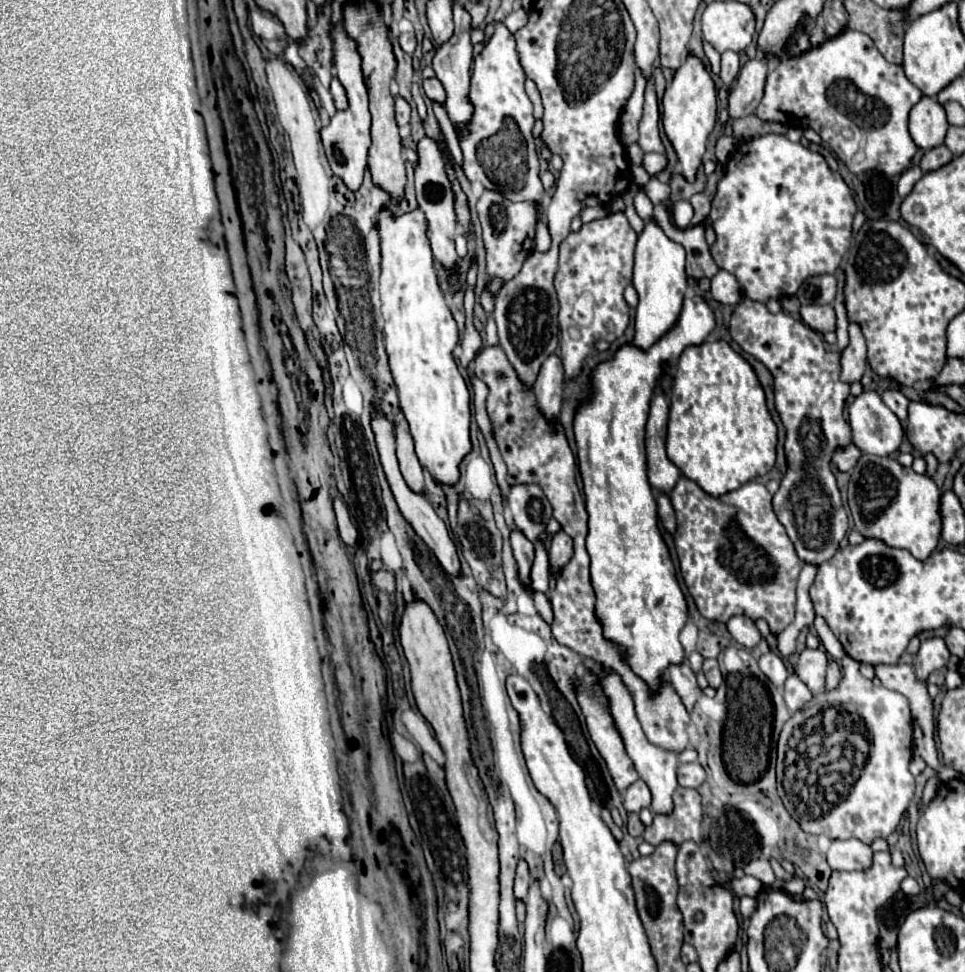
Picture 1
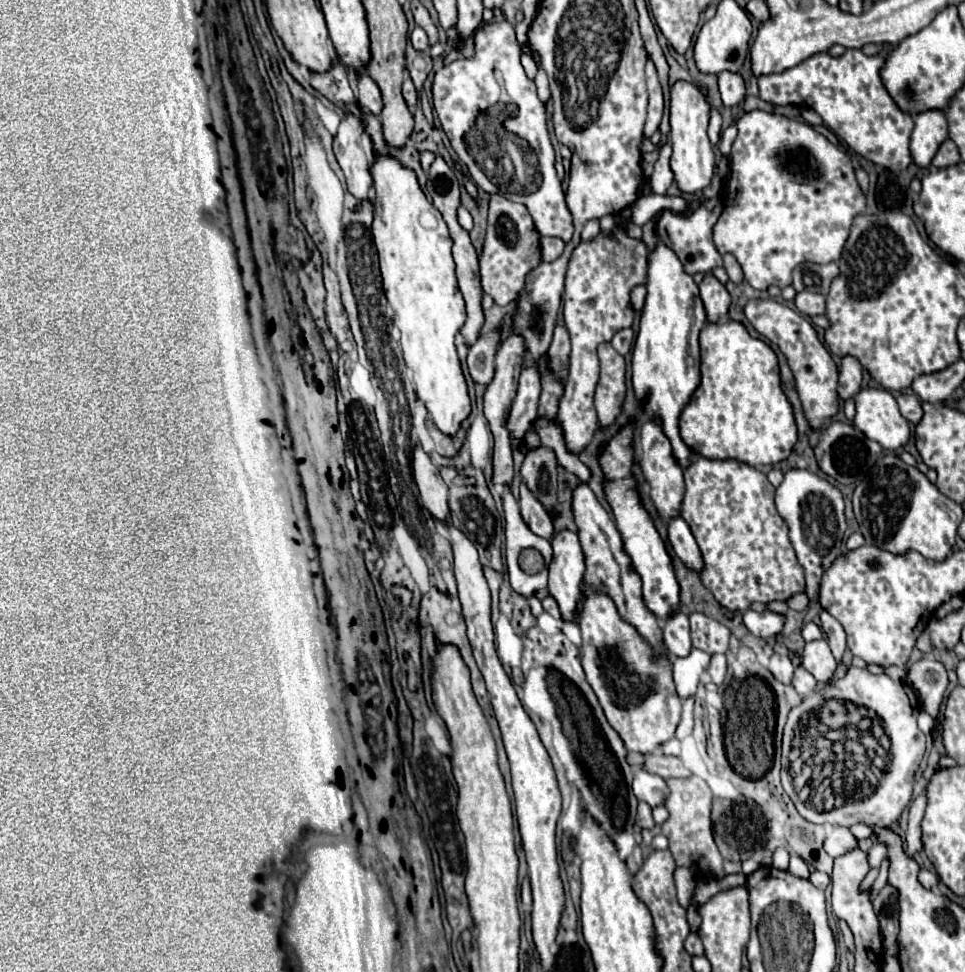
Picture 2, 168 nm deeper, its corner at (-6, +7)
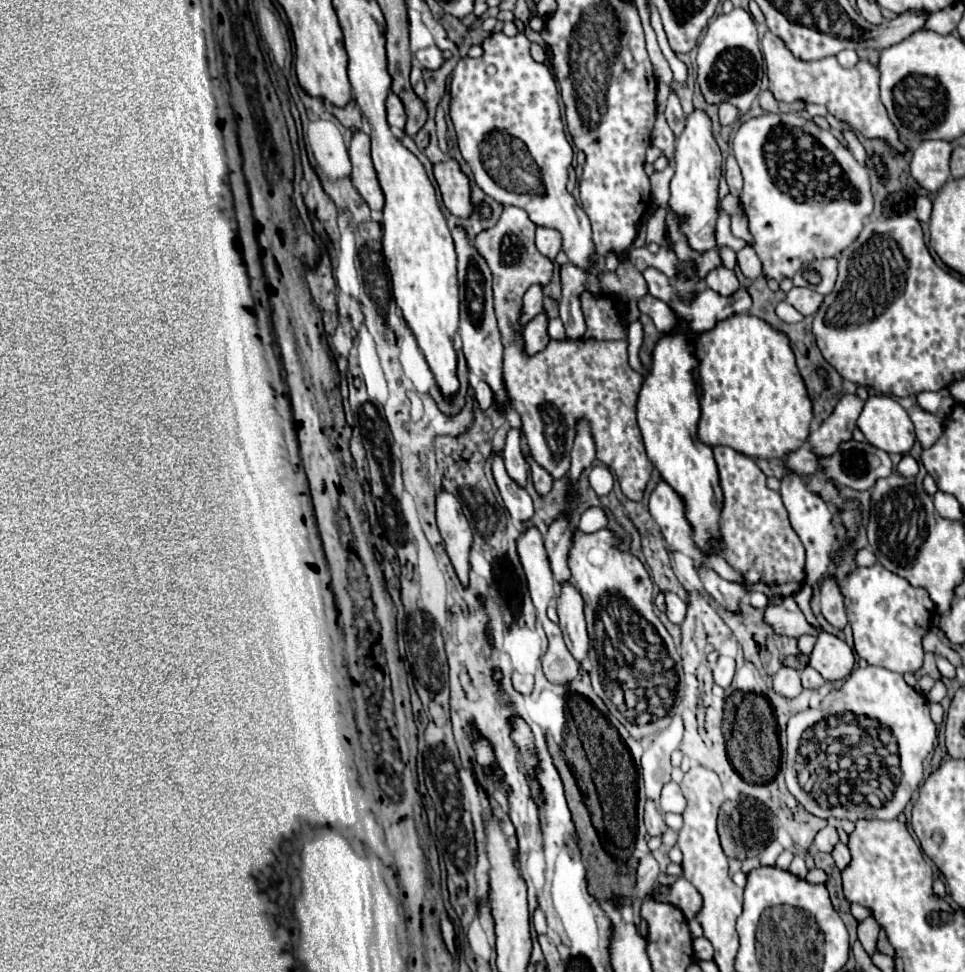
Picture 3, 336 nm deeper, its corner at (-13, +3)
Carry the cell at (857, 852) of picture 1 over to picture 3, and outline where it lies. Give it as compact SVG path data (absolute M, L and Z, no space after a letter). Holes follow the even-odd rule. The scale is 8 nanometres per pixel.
M826 825L824 829L820 829L814 837L814 847L818 851L824 851L824 853L832 853L834 845L838 841L838 831L834 825Z

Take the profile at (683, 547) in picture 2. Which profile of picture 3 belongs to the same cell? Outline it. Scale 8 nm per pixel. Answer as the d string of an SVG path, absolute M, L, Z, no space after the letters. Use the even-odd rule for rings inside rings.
M704 565L698 567L698 573L700 573L700 579L702 579L706 591L708 591L726 611L740 613L740 599L746 595L746 589L744 589L742 585L724 581L716 571L712 571L710 567L704 567Z

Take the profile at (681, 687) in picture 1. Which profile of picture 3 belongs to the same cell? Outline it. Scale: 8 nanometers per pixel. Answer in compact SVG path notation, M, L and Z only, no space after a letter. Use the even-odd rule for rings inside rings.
M662 591L664 593L664 597L666 597L666 605L668 605L668 609L666 609L666 615L668 615L668 619L672 621L672 623L682 623L684 621L684 613L686 613L686 603L676 595L676 593L672 593L672 591Z

